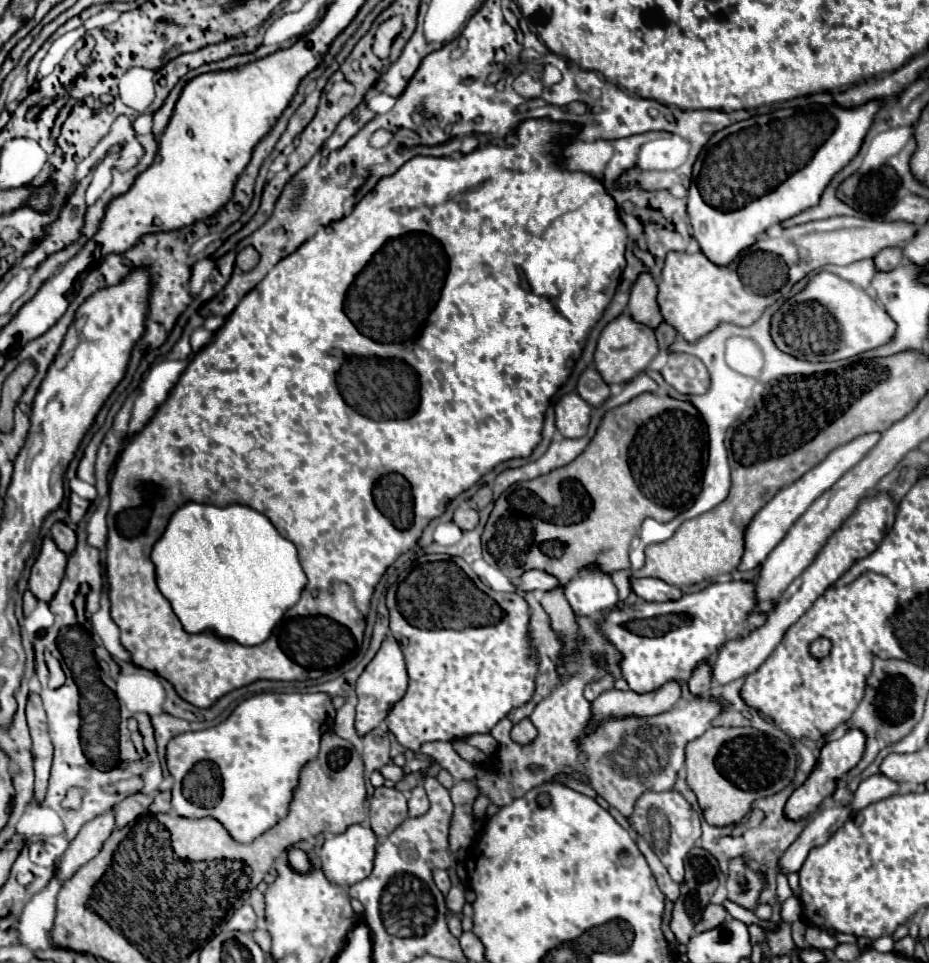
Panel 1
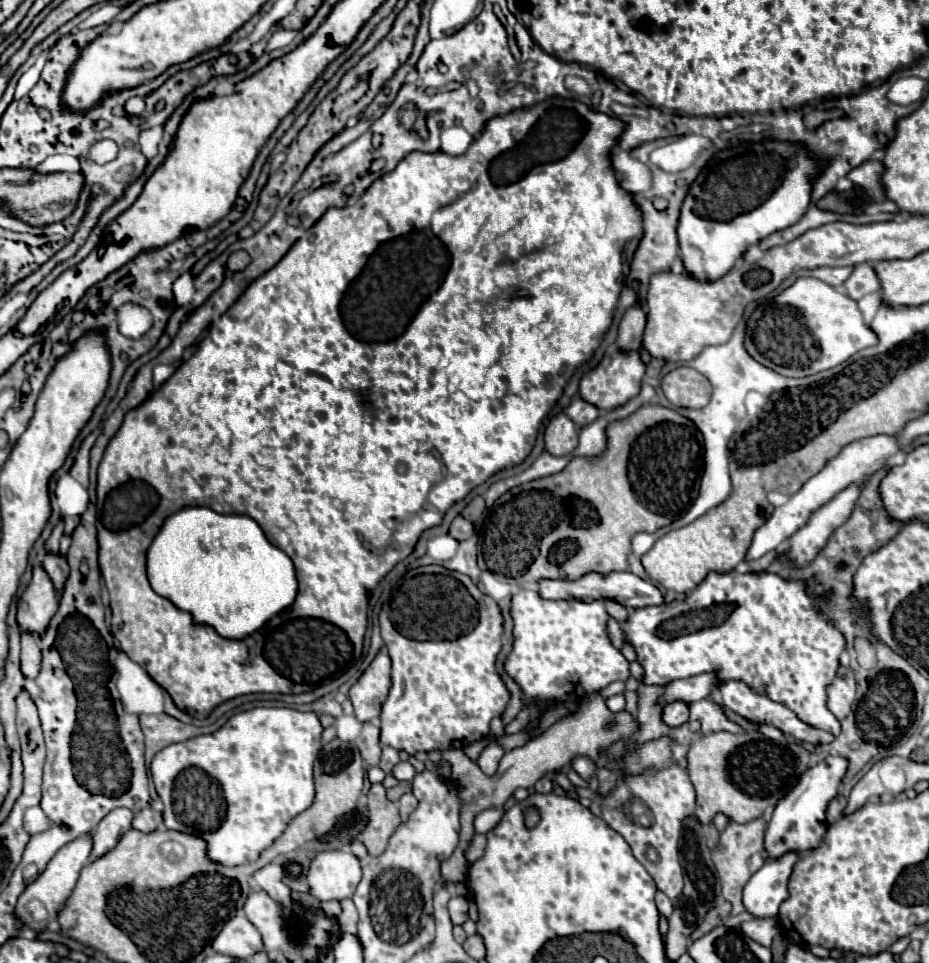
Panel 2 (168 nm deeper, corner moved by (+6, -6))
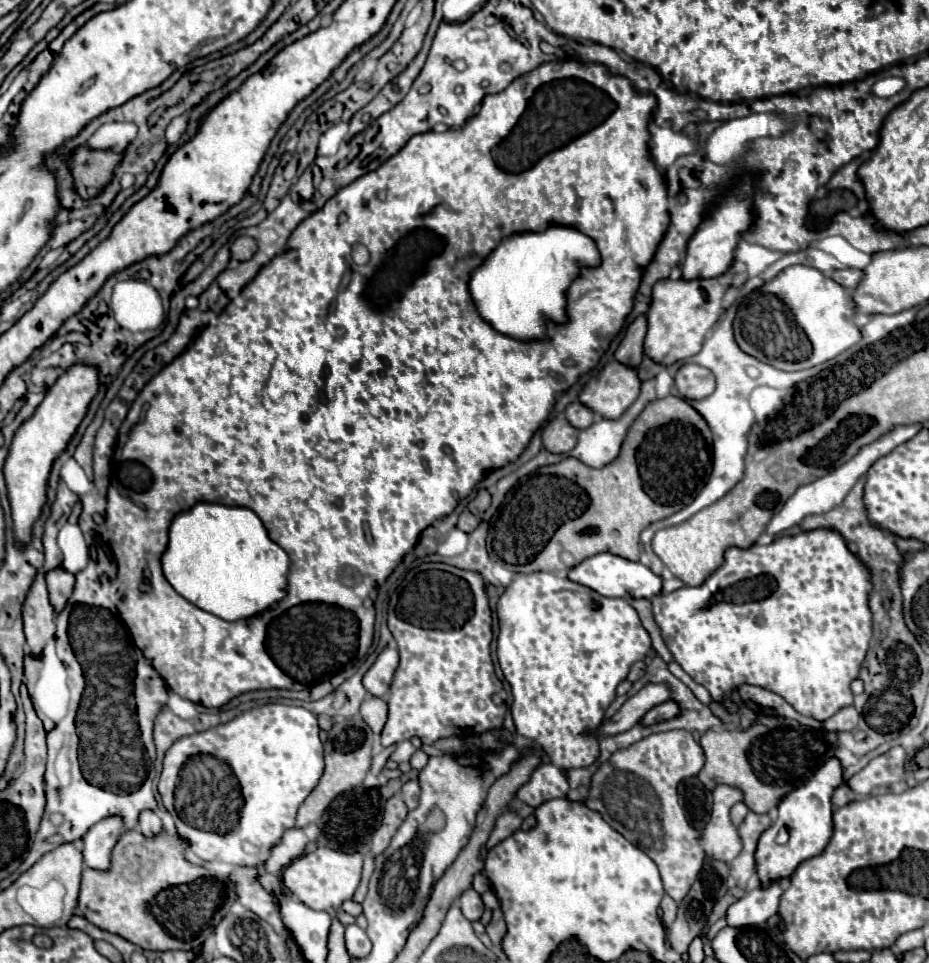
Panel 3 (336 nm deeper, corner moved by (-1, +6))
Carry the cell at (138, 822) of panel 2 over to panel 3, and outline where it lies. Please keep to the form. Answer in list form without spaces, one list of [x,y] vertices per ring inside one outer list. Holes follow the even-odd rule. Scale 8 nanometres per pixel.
[[[142,811],[138,821],[138,831],[146,837],[156,837],[162,831],[162,823],[154,811]]]

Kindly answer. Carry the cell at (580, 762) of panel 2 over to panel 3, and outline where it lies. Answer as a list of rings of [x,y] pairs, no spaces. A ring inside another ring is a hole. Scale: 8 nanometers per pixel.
[[[548,571],[530,575],[518,573],[498,599],[496,615],[500,627],[496,655],[512,689],[512,719],[516,733],[532,739],[550,757],[550,763],[536,767],[528,783],[524,783],[516,793],[520,801],[536,809],[548,799],[568,795],[568,783],[562,773],[564,769],[586,767],[596,761],[598,741],[584,733],[594,731],[600,725],[604,711],[616,699],[616,687],[628,677],[632,663],[646,657],[650,651],[650,635],[642,627],[636,609],[626,599],[602,597],[600,593],[574,583],[568,577],[558,577]]]

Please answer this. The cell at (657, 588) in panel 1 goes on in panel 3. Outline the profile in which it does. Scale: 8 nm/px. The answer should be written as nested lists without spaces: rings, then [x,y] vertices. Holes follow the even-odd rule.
[[[598,553],[594,557],[584,559],[580,565],[570,569],[568,577],[580,585],[594,589],[596,593],[600,593],[604,597],[626,597],[626,599],[646,597],[646,599],[650,599],[650,597],[658,595],[662,589],[662,579],[658,575],[654,575],[646,565],[642,565],[638,561],[622,559],[612,553]]]

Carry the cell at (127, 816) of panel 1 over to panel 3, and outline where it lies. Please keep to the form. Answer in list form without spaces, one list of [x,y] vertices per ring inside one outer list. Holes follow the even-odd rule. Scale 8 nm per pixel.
[[[110,817],[110,819],[102,819],[100,823],[96,823],[82,837],[82,841],[84,841],[84,847],[82,847],[84,867],[108,869],[112,847],[116,845],[122,831],[124,831],[124,825],[122,825],[120,817]]]

